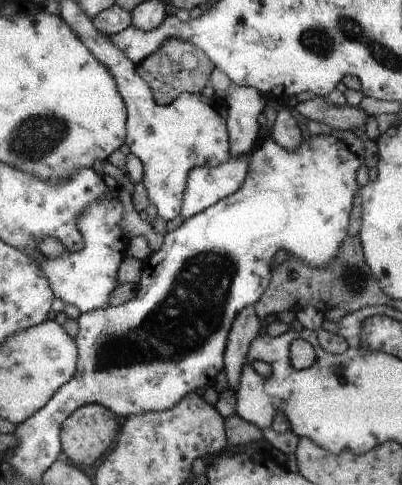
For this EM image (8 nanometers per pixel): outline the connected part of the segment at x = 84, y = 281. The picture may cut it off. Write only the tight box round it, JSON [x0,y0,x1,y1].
[17,192,130,313]

